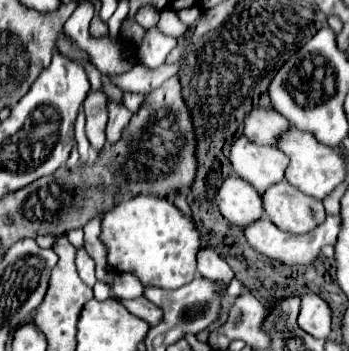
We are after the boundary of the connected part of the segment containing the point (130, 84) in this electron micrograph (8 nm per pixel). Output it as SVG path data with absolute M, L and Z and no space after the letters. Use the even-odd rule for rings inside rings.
M180 63L174 65L162 65L158 69L148 69L144 65L136 65L134 69L130 69L128 73L120 73L120 75L110 75L110 81L120 87L122 91L128 93L150 93L152 89L160 87L168 77L176 75Z

